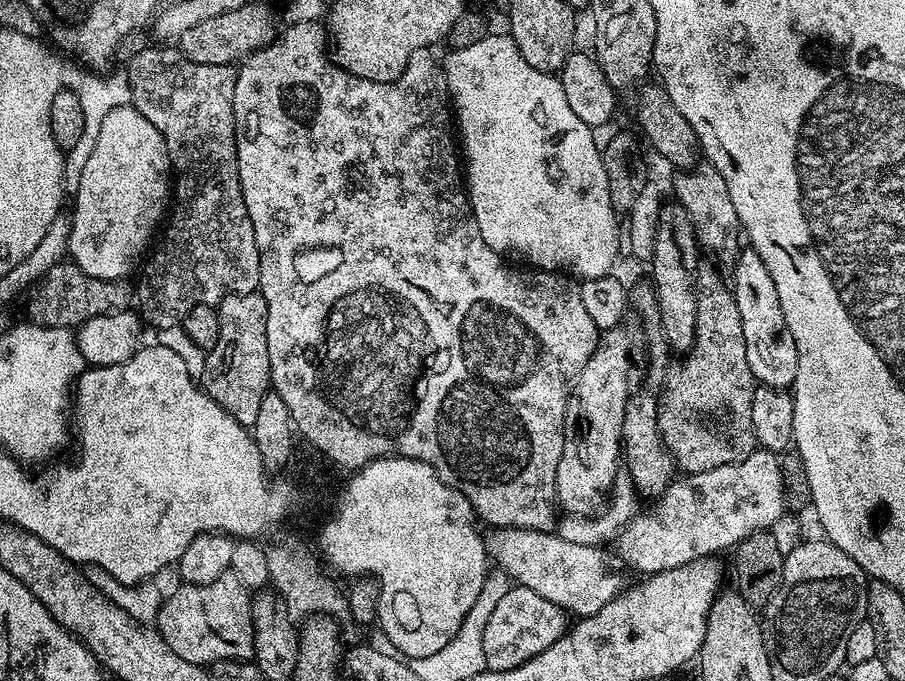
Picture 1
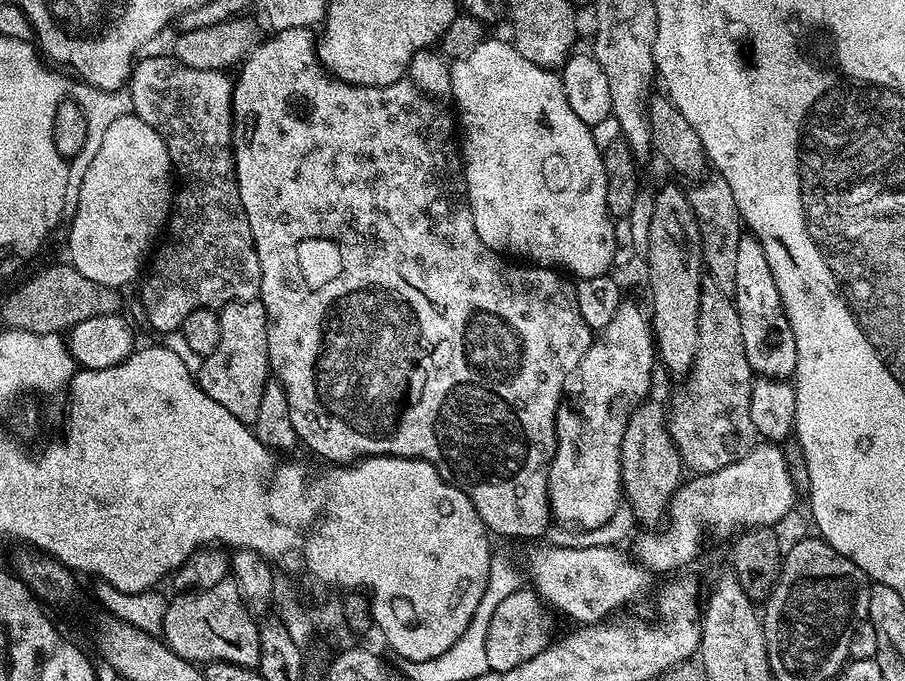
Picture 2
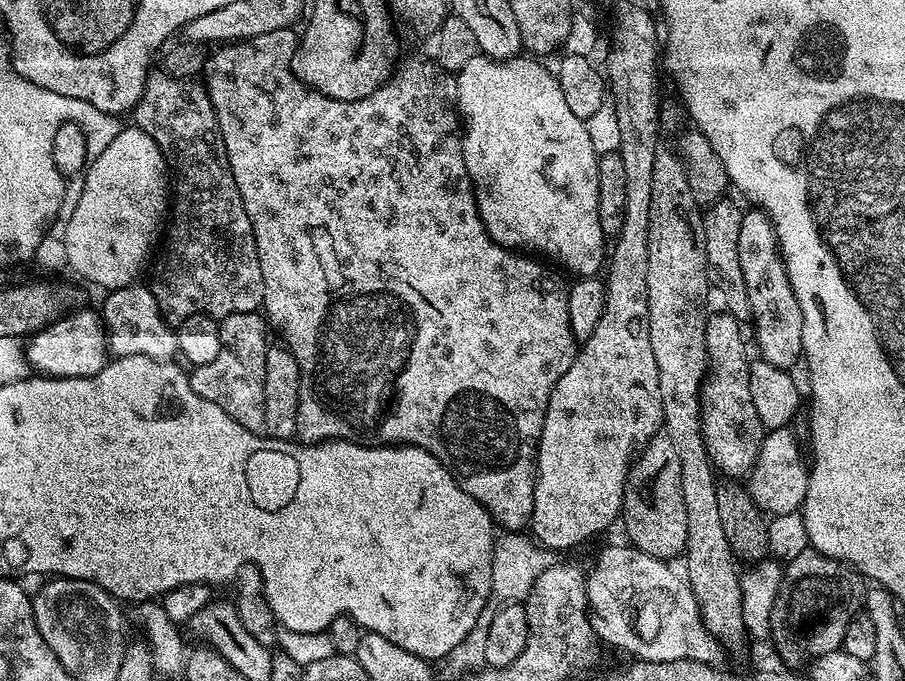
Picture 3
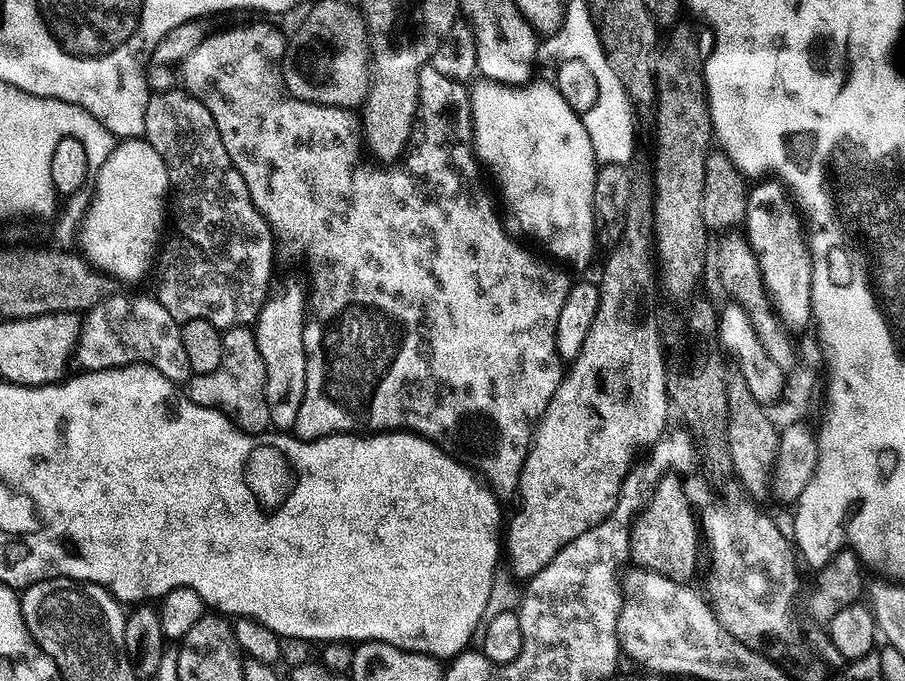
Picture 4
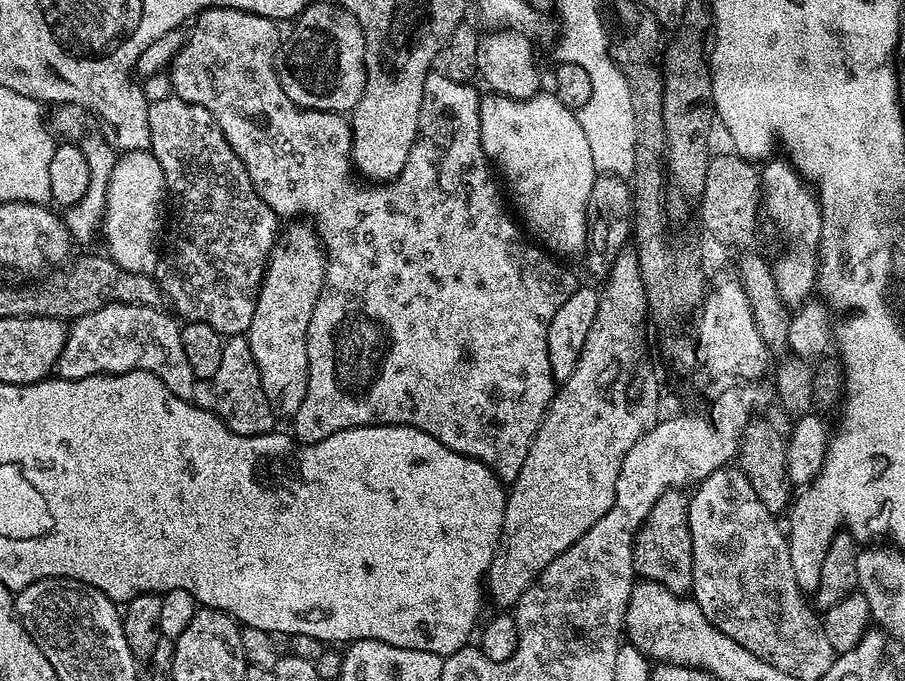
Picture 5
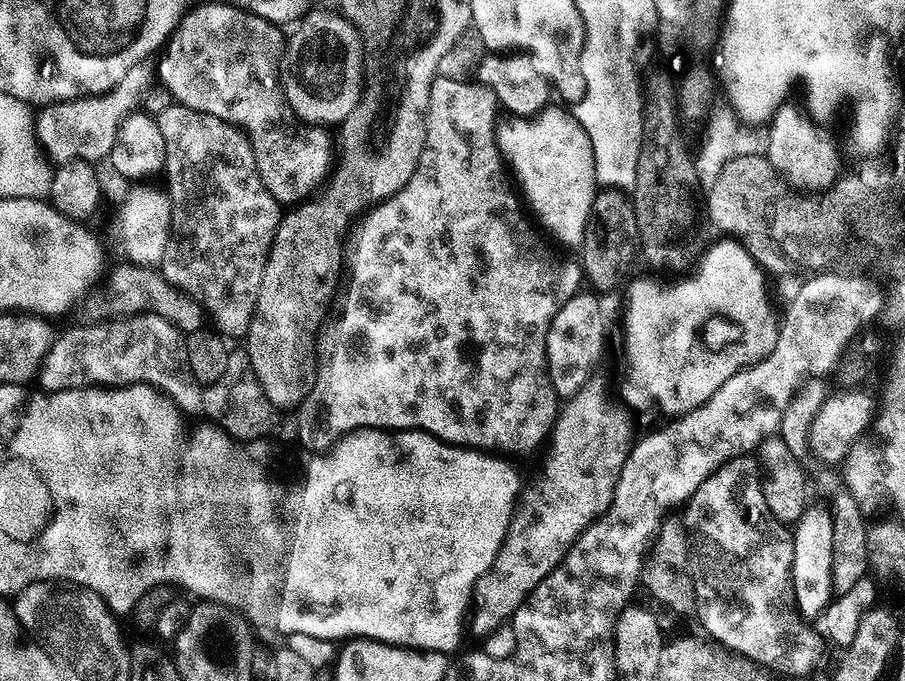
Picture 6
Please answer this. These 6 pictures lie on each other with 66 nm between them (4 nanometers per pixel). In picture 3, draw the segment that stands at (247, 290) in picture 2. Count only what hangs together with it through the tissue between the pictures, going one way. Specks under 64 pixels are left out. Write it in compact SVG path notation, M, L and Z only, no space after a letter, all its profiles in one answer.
M163 70L156 71L153 71L144 83L140 101L134 109L134 124L146 134L150 134L150 138L154 138L168 162L171 175L175 177L170 223L166 228L168 241L160 252L160 261L152 272L152 280L150 279L158 310L164 316L165 322L173 326L181 324L194 314L223 318L230 314L255 312L264 302L262 266L258 262L258 246L252 223L246 214L242 194L232 177L228 151L218 126L216 108L210 102L203 83L192 78L169 76Z

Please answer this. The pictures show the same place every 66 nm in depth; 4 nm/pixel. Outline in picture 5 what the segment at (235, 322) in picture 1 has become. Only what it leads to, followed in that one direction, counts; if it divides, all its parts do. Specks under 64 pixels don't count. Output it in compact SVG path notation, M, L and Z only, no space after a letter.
M247 335L225 339L222 362L214 378L197 380L190 399L202 410L215 414L230 431L240 436L267 436L278 424L278 417L271 412L270 403L263 393L262 378Z

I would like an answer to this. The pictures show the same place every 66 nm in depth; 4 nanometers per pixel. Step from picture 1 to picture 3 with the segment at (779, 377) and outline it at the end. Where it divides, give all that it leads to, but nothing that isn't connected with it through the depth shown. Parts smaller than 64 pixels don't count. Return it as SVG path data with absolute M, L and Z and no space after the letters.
M763 210L744 212L742 230L738 234L738 256L752 311L751 319L756 320L756 344L760 347L759 359L770 362L770 366L778 366L785 370L795 369L795 364L801 363L804 350L802 346L802 306L798 306L798 298L790 286L788 272L784 269L784 259L780 256L780 245L776 243L776 227L773 226L772 219L768 217L767 212Z

